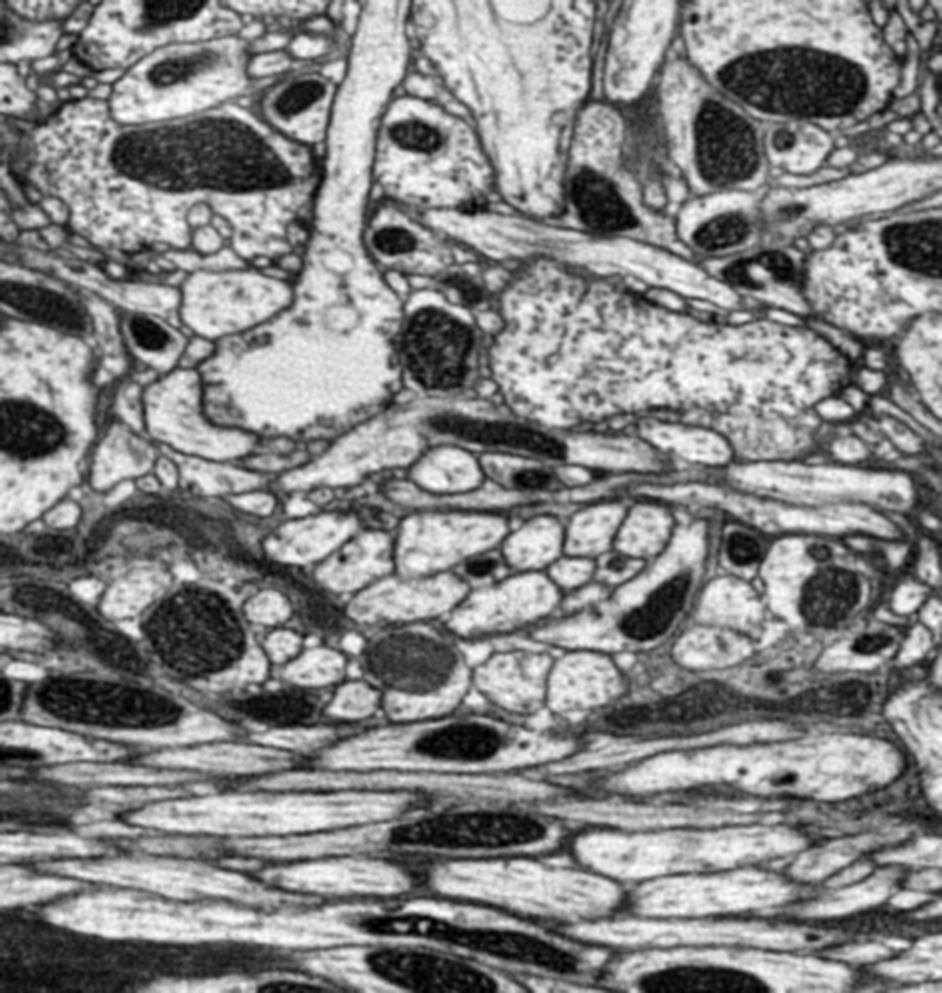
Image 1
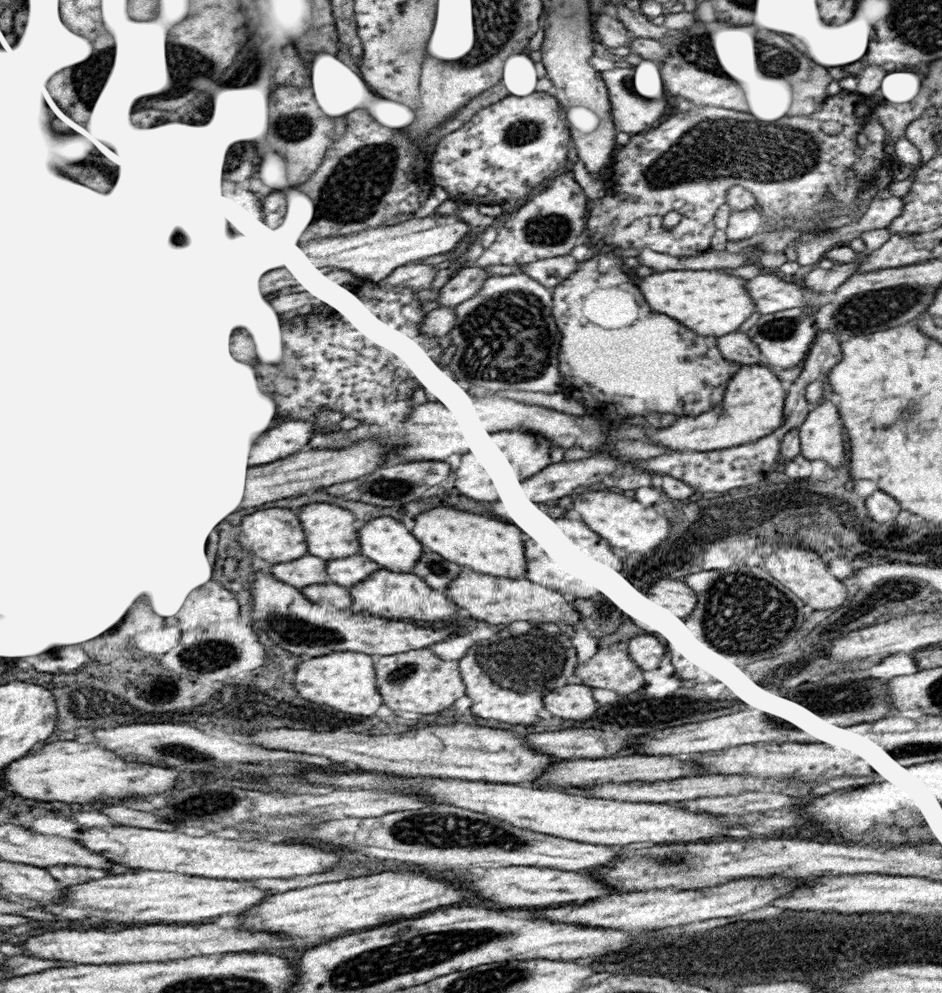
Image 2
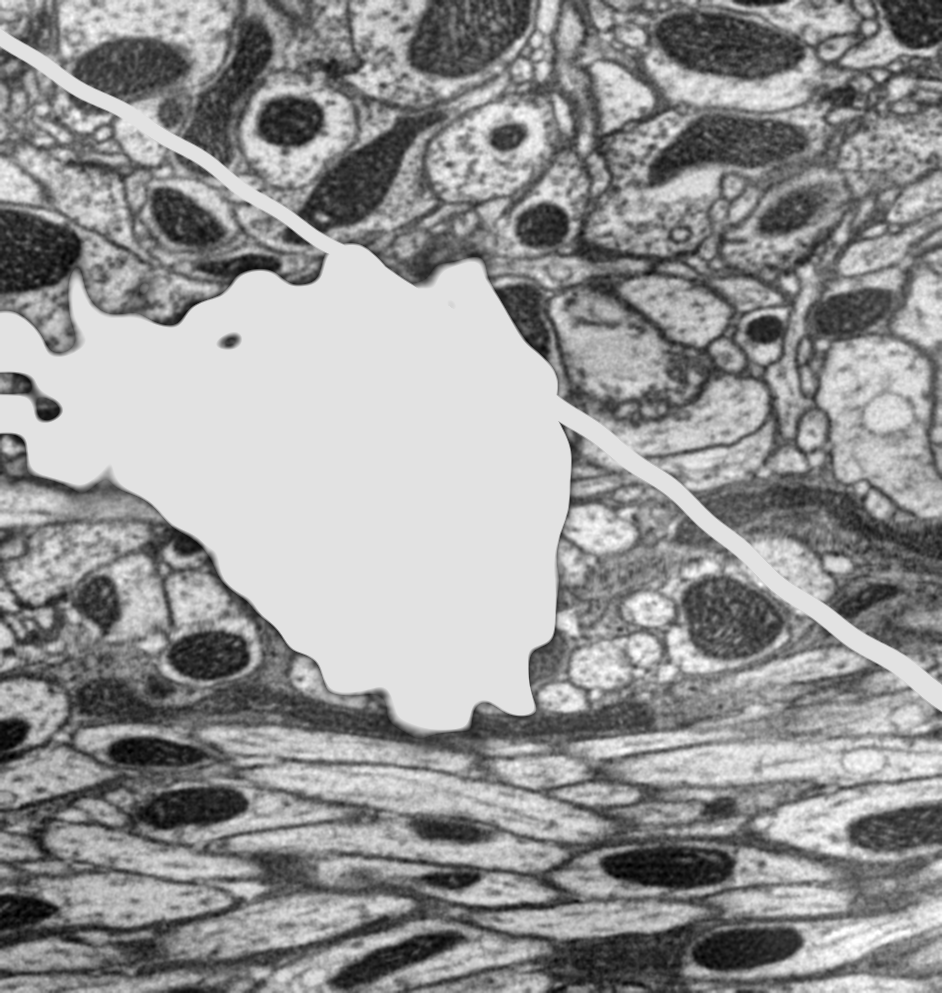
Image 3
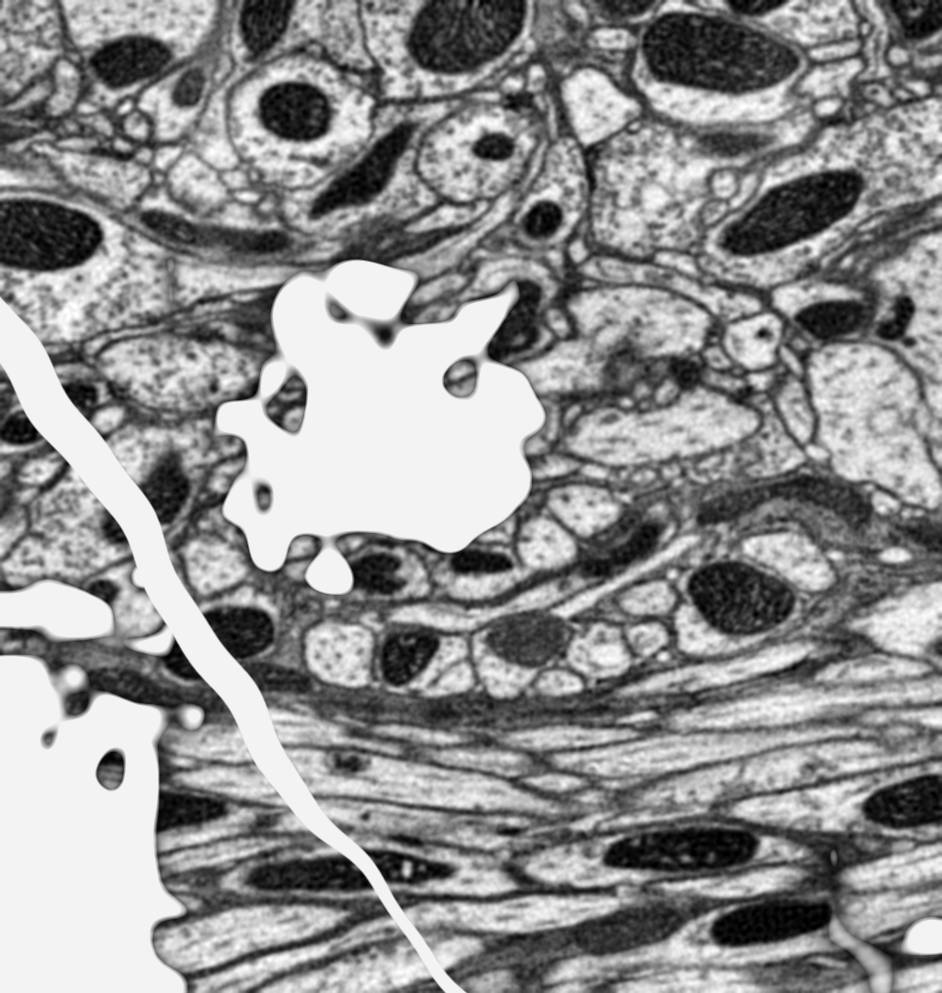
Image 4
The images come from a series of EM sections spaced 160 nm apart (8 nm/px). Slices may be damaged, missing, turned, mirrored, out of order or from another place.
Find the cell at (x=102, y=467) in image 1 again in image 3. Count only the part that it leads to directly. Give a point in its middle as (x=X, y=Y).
(x=812, y=434)

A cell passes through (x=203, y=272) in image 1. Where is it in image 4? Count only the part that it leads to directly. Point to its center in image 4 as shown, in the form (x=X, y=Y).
(x=648, y=323)

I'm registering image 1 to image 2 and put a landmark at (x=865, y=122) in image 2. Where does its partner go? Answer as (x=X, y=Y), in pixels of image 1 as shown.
(x=80, y=126)

